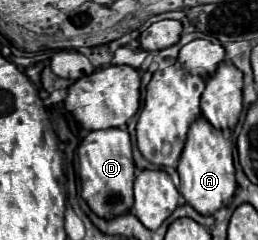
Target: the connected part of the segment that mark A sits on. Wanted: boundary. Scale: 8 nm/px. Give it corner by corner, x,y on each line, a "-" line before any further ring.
199,117
191,125
177,171
179,171
179,179
181,179
179,193
197,213
213,215
217,209
231,203
235,189
237,189
235,165
233,164
233,143
219,129
211,127
211,123
207,123
207,119

